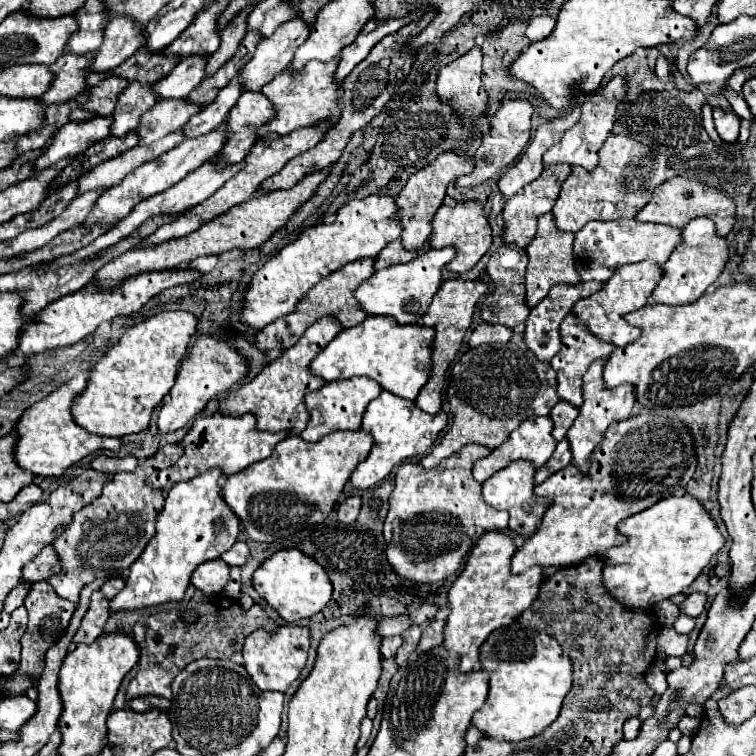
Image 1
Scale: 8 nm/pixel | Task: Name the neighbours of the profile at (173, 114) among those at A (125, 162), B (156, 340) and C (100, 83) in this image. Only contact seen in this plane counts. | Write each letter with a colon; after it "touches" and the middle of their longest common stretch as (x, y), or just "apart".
A: touches (158, 140)
B: apart
C: apart

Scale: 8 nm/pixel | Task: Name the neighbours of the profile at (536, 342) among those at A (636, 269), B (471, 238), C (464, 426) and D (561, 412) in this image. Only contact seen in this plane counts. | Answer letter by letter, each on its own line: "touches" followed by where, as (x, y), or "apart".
A: touches (585, 297)
B: apart
C: touches (534, 354)
D: apart

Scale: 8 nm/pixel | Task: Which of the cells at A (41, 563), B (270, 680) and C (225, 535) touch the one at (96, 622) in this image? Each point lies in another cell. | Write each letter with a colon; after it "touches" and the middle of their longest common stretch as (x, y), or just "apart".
A: apart
B: apart
C: touches (109, 607)

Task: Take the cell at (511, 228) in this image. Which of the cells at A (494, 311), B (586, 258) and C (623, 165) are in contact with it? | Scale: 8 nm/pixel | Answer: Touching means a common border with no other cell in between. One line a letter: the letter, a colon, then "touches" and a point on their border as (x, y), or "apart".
A: touches (514, 247)
B: apart
C: touches (560, 189)

